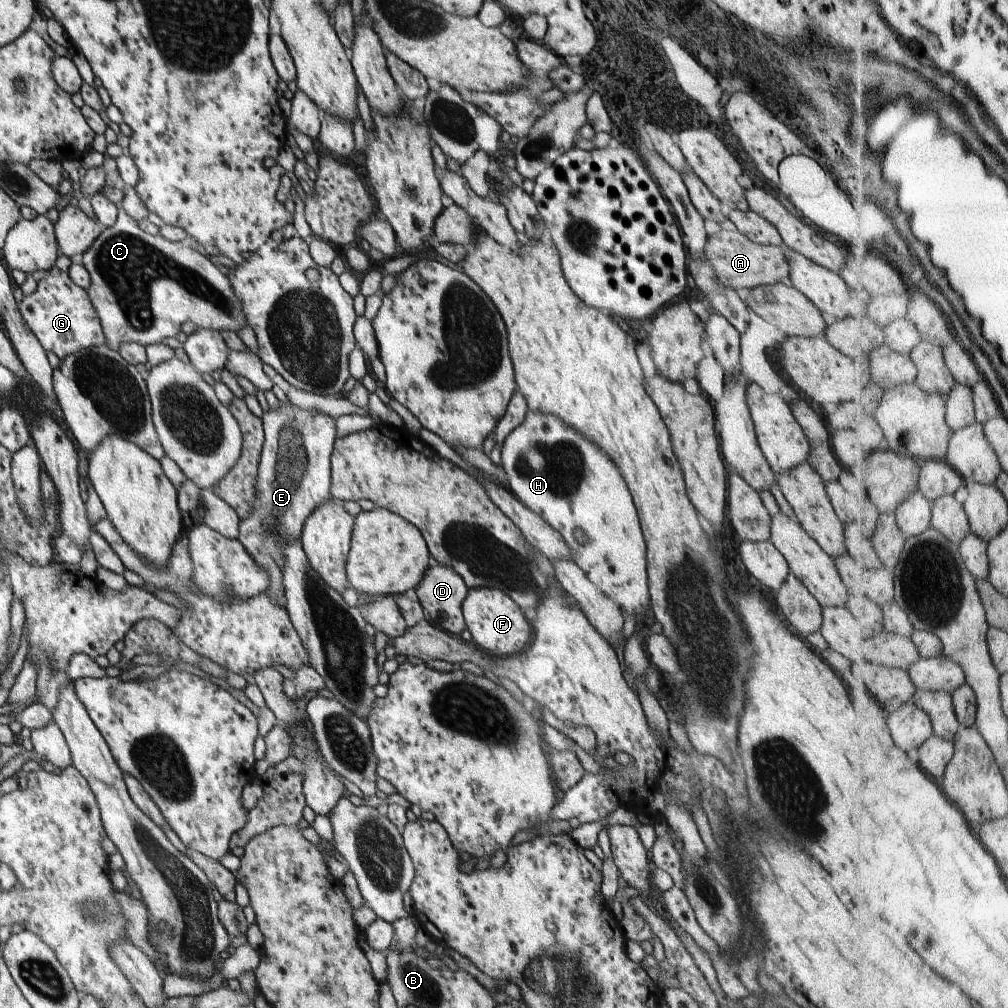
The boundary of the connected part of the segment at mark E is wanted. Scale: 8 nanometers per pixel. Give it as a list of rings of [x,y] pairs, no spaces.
[[[279,401],[277,408],[269,409],[261,418],[263,441],[255,506],[253,513],[241,520],[237,538],[268,573],[269,588],[266,593],[284,605],[280,547],[286,539],[300,539],[306,517],[319,504],[332,499],[329,488],[336,426],[335,419],[327,413]]]

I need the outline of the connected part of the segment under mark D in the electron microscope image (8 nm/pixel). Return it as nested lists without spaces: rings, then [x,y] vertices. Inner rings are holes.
[[[441,564],[428,567],[422,580],[415,586],[415,591],[419,603],[423,606],[424,620],[436,625],[439,629],[450,632],[450,634],[460,634],[467,628],[463,617],[462,603],[469,588],[464,579],[452,567]]]

